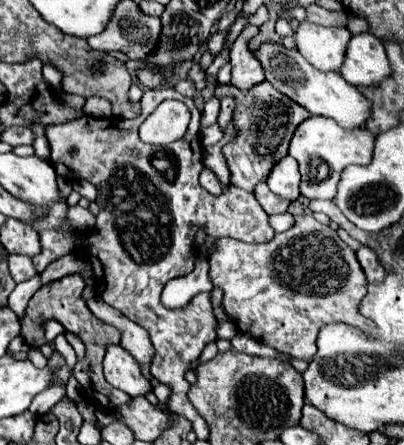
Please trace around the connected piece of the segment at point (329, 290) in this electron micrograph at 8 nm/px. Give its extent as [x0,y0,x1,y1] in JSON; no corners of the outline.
[209,216,379,362]

